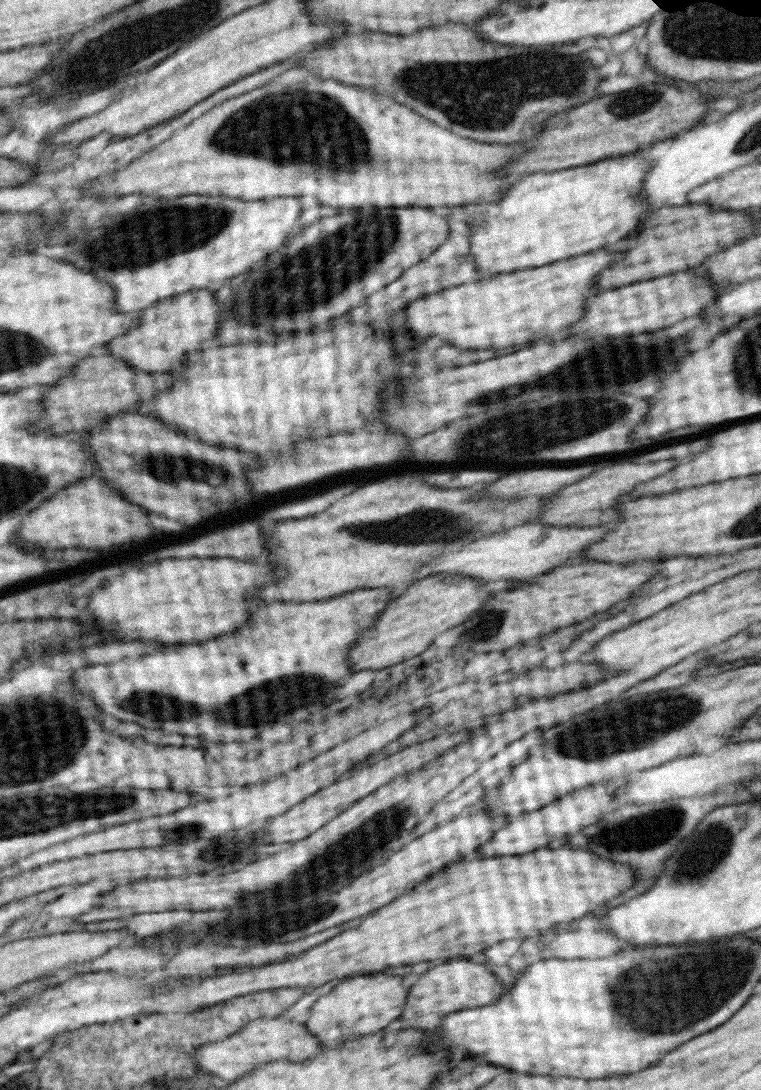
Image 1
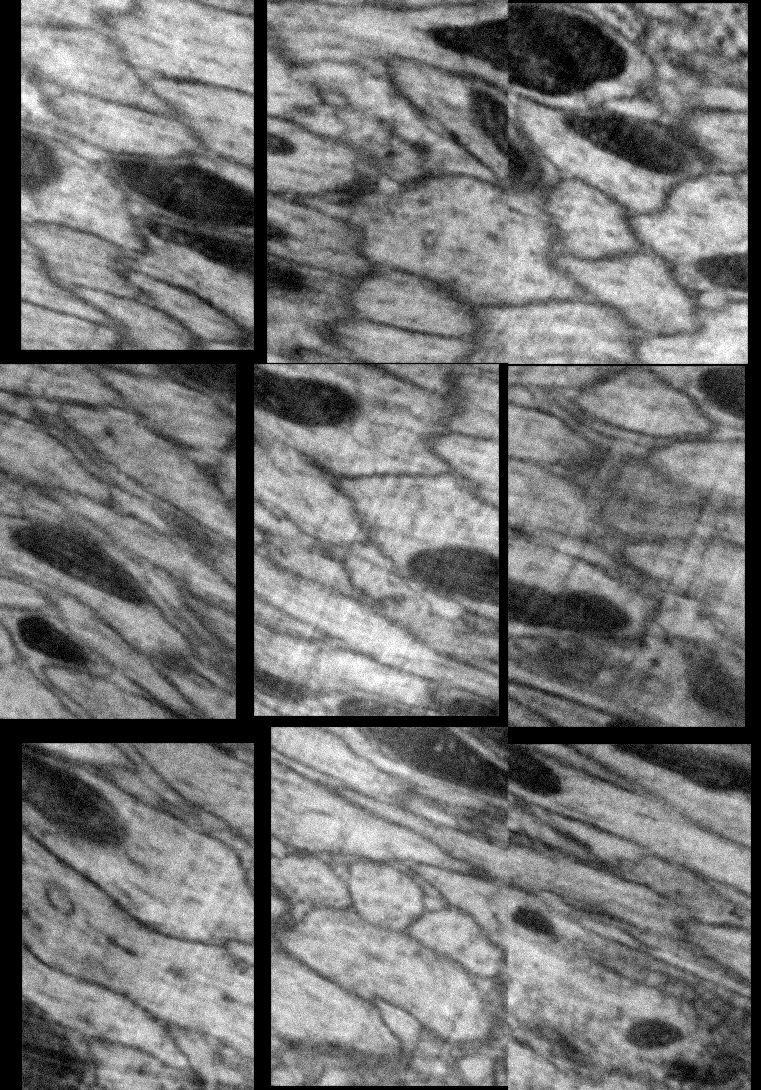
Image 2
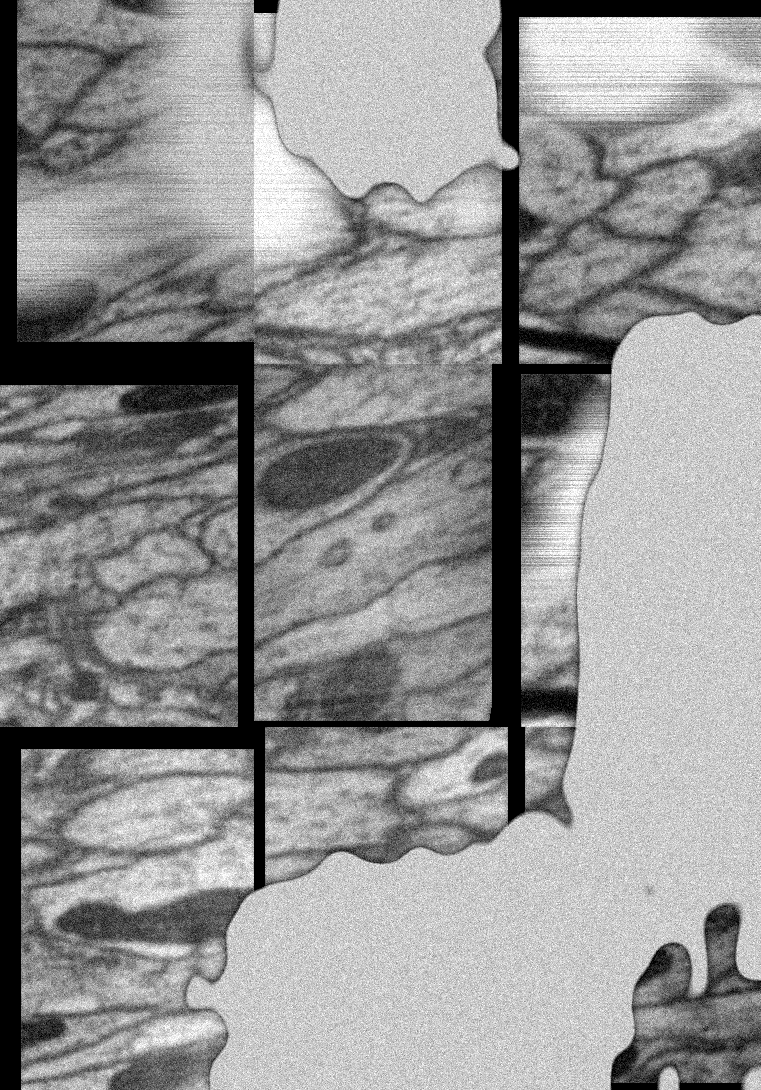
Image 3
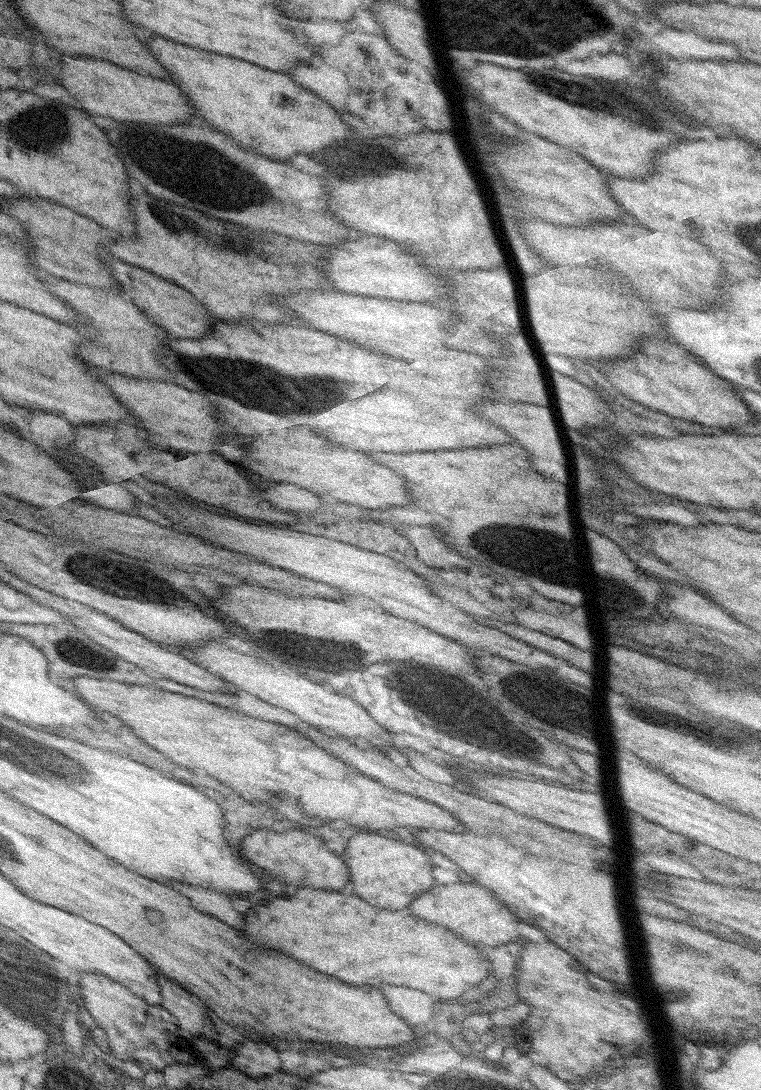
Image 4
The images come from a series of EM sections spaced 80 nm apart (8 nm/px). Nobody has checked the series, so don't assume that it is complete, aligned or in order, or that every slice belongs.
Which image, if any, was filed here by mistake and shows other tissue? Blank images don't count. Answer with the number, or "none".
none

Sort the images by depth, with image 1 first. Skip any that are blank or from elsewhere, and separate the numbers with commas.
1, 3, 2, 4

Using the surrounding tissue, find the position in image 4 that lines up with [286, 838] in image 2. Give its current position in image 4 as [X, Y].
[292, 809]

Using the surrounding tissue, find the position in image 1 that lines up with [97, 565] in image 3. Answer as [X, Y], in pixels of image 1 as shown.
[218, 1057]

